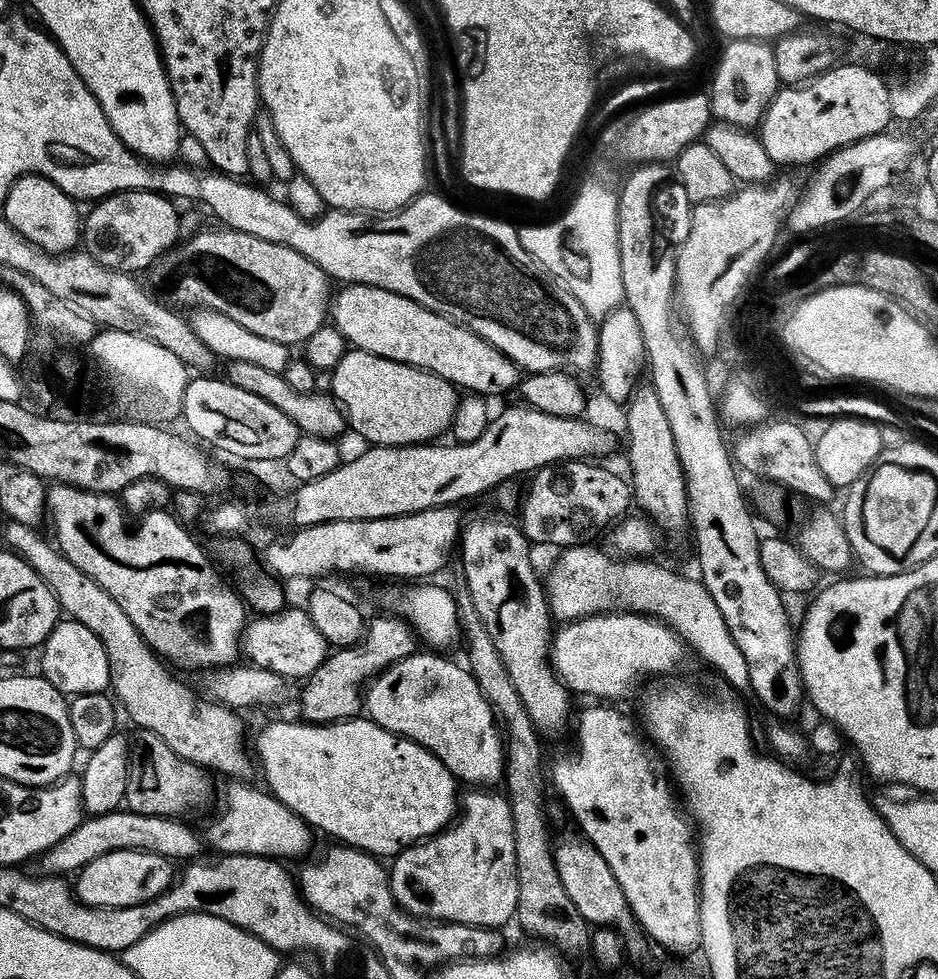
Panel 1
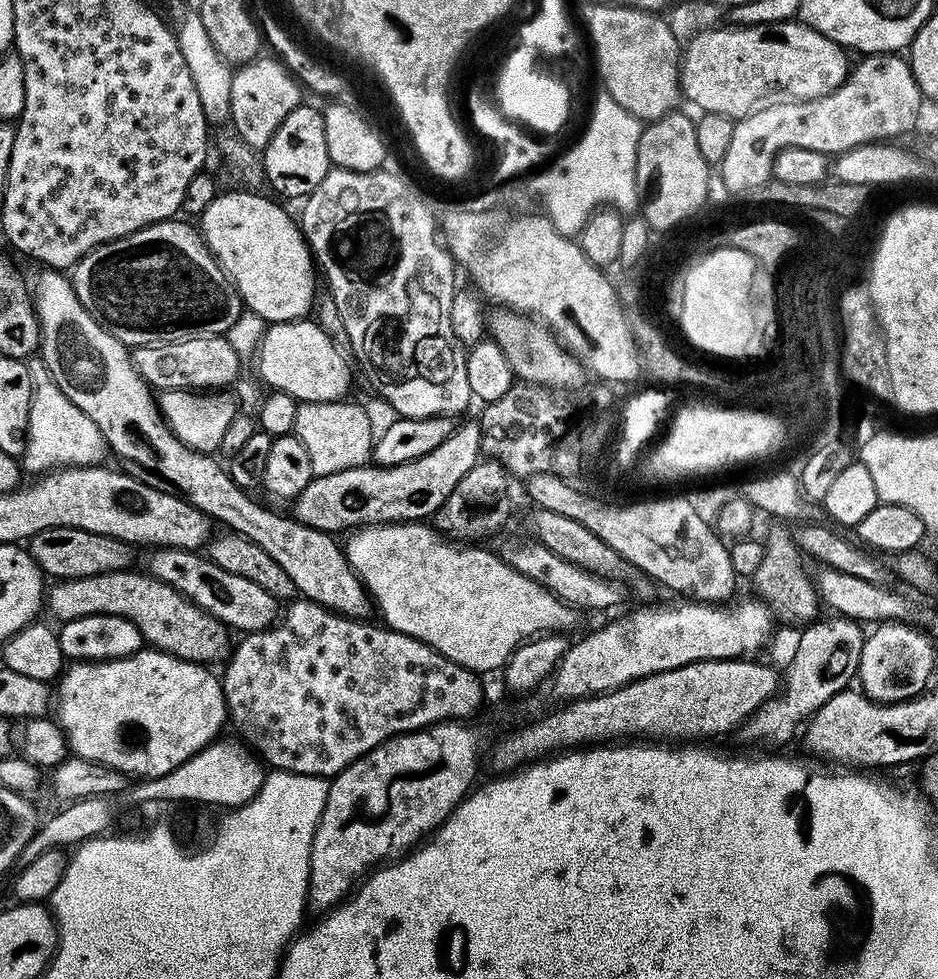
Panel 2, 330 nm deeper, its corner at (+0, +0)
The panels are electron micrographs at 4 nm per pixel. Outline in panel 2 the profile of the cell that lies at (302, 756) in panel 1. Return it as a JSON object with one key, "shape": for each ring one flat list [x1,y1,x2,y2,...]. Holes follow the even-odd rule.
{"shape":[[141,650,133,656,122,656,118,660,98,660,95,662,72,662,63,669,59,677,60,684,60,716,58,723,64,730,64,736,68,740,68,747,81,760,87,760,104,768,113,768,123,772,128,778,149,778,170,774,178,766,190,759,196,752,215,741,221,735,224,728,224,720,229,719,228,703,224,701,223,683,203,664,195,664,192,660,180,660,171,656,169,652,159,650]]}

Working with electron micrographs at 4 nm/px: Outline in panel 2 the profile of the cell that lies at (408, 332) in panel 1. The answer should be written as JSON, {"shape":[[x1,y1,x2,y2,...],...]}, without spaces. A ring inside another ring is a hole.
{"shape":[[243,190,244,192,221,191,206,206,206,210,198,217,198,228,203,235,209,250,216,257,217,263,228,274,229,280,236,286,245,309,260,315,266,322,281,324,287,320,305,319,313,311,314,295,312,296,312,268,314,257,308,241,305,240,300,225,295,219,288,217,284,208,279,208,273,197,259,196,259,191]]}

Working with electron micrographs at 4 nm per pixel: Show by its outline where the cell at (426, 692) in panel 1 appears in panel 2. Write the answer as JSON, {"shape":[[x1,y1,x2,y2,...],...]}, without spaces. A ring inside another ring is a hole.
{"shape":[[157,547,148,560,147,575,178,590,192,604,197,604,203,612,209,612,214,619,229,629,237,628,240,634,261,632,272,627,278,620,278,601,262,586,247,578,238,578,195,551,182,548]]}

